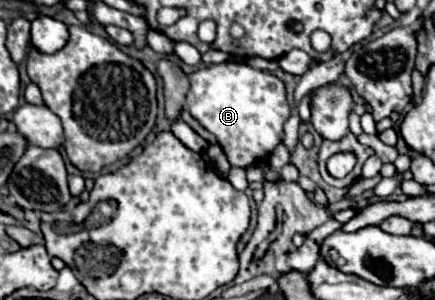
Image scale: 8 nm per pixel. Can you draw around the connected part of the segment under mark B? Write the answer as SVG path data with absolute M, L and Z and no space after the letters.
M242 62L210 64L188 78L190 89L186 94L186 108L224 146L232 166L248 168L282 142L284 122L290 118L290 106L280 78Z

